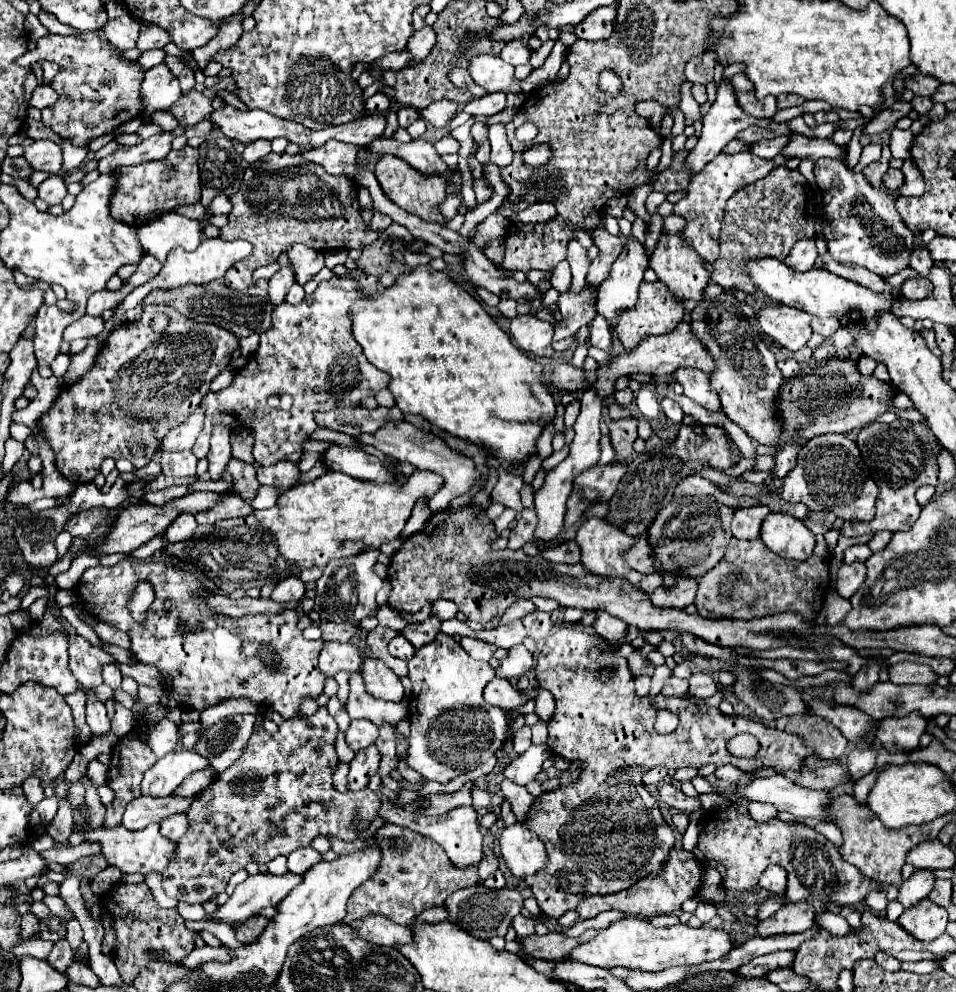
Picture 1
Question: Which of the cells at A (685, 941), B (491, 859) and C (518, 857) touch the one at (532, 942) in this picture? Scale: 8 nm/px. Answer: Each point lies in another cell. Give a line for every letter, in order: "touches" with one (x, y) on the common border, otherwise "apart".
A: touches (580, 943)
B: apart
C: apart

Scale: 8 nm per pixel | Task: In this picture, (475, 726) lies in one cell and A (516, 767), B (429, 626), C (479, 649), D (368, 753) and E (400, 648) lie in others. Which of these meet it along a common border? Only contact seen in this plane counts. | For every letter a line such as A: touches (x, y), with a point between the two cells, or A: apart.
A: apart
B: touches (428, 641)
C: touches (470, 655)
D: apart
E: touches (412, 655)

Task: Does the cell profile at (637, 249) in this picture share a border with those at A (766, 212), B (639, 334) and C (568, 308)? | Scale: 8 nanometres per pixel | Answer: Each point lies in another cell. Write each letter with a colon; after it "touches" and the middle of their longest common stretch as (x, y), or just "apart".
A: apart
B: touches (631, 308)
C: touches (595, 306)

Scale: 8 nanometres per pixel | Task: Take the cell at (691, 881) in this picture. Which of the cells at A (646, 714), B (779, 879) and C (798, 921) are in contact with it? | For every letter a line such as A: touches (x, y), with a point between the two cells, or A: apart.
A: touches (628, 887)
B: apart
C: apart

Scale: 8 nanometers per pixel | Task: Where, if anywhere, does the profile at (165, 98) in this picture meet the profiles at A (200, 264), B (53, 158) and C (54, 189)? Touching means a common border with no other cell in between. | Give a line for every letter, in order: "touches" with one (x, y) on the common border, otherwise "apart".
A: apart
B: apart
C: apart

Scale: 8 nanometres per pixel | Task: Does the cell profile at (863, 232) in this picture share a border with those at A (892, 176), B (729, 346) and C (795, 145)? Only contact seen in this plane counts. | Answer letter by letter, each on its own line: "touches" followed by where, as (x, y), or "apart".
A: touches (901, 184)
B: apart
C: touches (830, 158)

